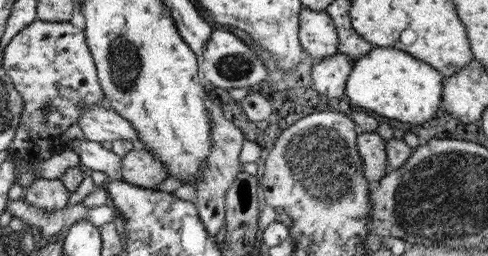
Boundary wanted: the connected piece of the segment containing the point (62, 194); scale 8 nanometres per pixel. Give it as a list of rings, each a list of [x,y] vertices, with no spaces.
[[[34,179],[29,187],[23,189],[22,198],[31,205],[42,210],[55,211],[61,209],[69,199],[70,191],[65,189],[59,179]]]

